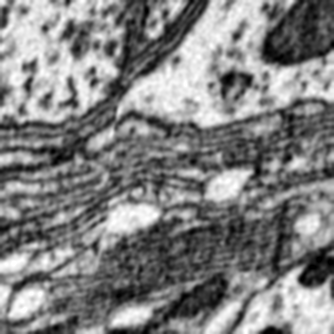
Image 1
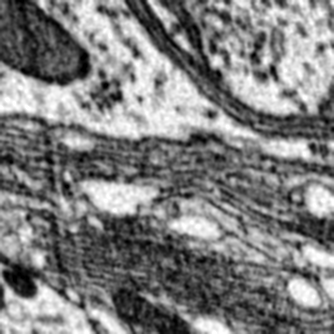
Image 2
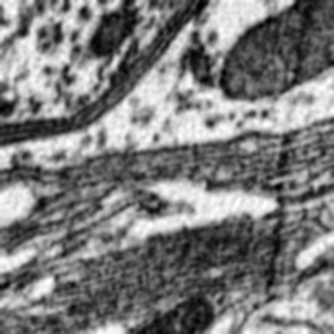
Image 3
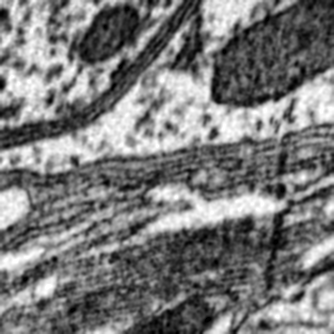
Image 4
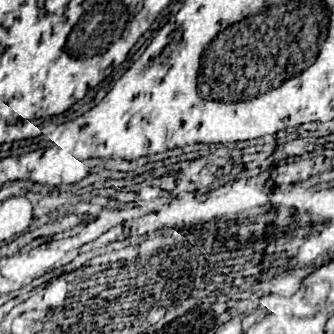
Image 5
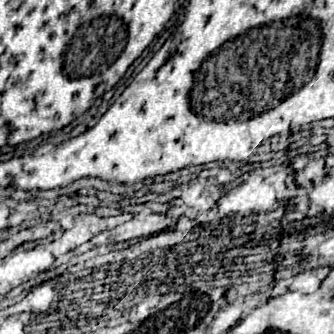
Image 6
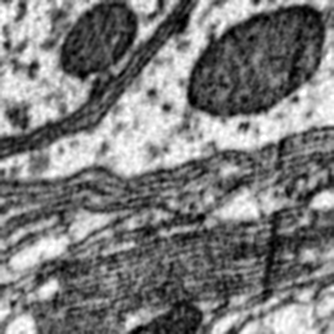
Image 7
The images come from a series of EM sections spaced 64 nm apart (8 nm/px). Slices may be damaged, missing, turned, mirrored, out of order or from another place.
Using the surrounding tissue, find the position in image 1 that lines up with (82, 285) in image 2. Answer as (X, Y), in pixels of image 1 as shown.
(254, 274)

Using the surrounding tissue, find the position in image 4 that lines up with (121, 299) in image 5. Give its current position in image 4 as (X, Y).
(113, 293)

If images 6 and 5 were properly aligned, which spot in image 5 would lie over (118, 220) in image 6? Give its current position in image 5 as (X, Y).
(133, 216)

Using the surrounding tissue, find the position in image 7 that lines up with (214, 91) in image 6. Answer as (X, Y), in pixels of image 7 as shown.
(221, 81)

